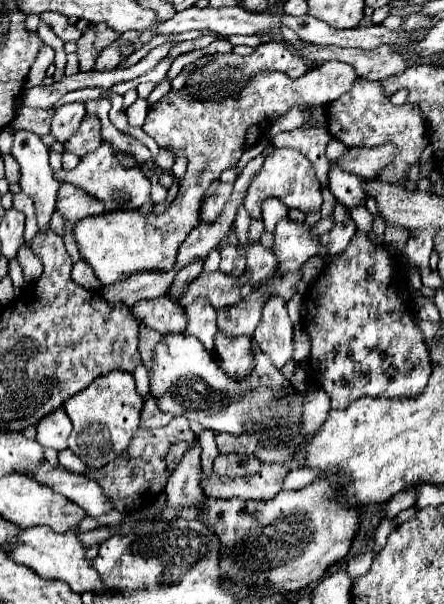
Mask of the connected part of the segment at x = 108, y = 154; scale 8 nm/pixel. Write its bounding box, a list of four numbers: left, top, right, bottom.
[55,143,151,213]

